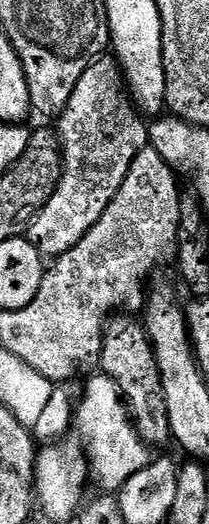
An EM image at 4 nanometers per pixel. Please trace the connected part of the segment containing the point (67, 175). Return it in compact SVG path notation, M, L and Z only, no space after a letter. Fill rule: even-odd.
M111 55L98 56L89 64L75 85L75 92L68 99L64 113L58 116L57 123L58 139L61 140L62 148L61 180L51 201L47 201L45 208L33 218L27 232L29 243L35 245L42 257L62 255L79 245L79 241L83 241L95 221L103 217L103 209L111 205L115 193L119 193L119 185L123 185L123 177L127 177L127 169L131 169L135 153L139 153L149 143L148 124L133 105L117 60Z

